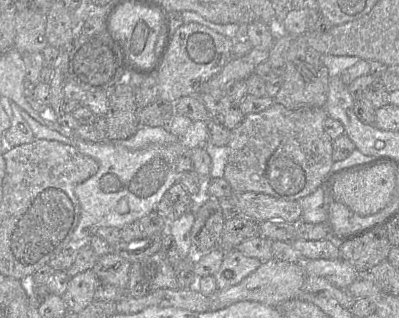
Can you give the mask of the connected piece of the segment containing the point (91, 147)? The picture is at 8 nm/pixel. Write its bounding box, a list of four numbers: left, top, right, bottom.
[37,116,207,251]

